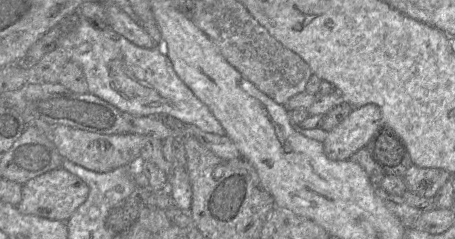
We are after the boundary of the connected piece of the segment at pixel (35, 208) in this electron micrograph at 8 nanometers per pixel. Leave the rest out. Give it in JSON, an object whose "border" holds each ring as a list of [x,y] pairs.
{"border":[[[62,167],[48,171],[22,185],[22,199],[16,206],[22,214],[66,222],[74,211],[86,201],[89,187],[79,177]]]}

